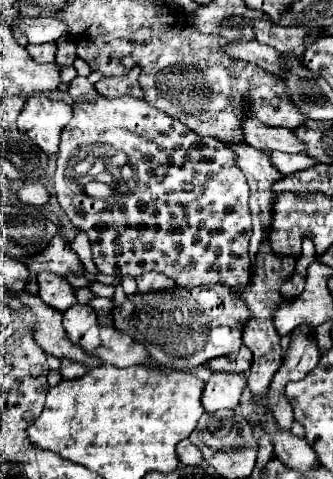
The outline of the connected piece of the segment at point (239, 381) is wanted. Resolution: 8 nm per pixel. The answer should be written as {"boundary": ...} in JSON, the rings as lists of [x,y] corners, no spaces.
{"boundary":[[[212,374],[202,394],[202,406],[206,412],[222,408],[236,408],[246,386],[246,376],[240,374]]]}

